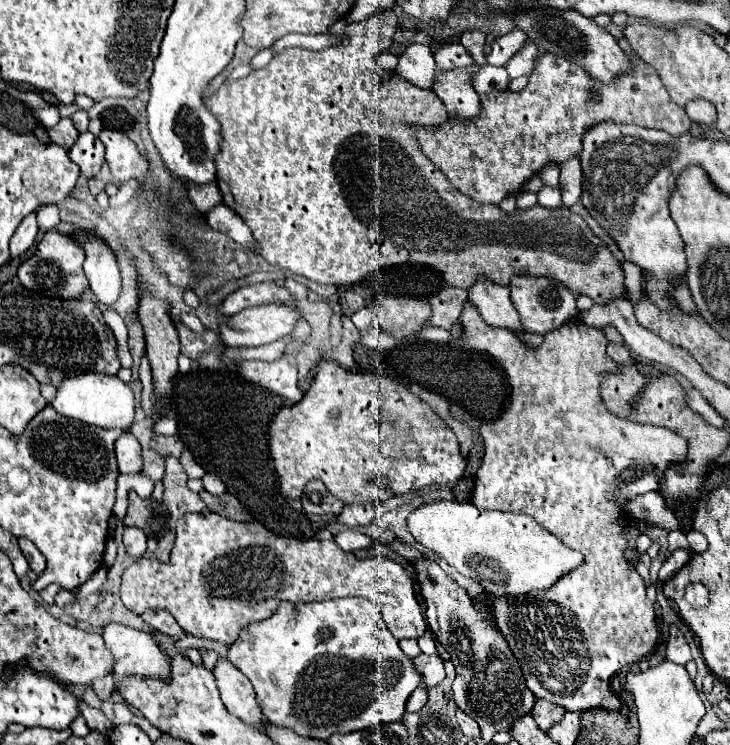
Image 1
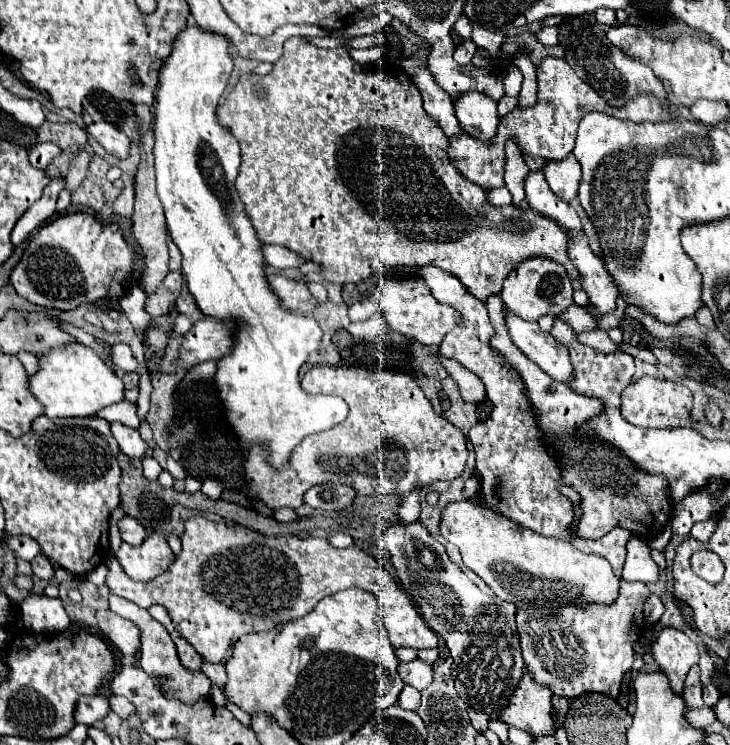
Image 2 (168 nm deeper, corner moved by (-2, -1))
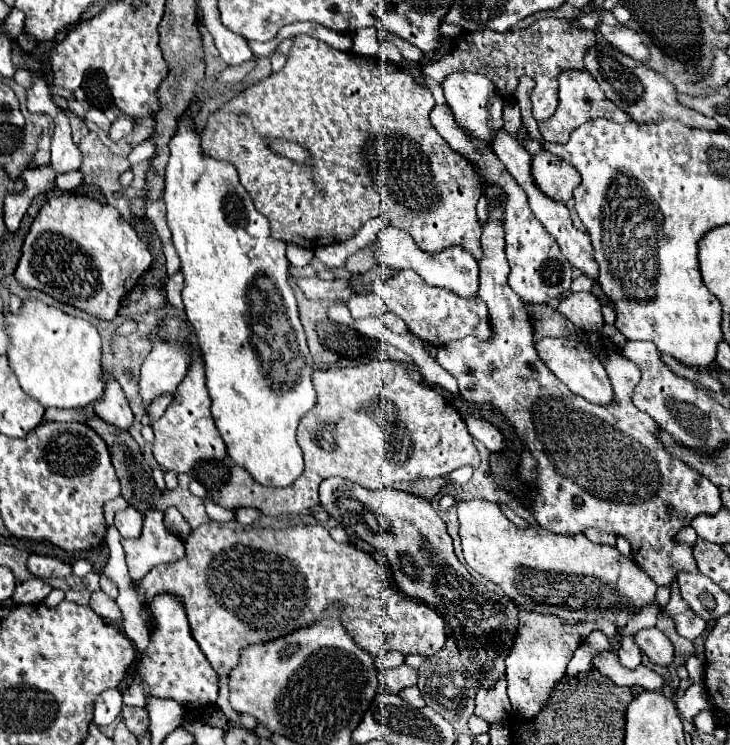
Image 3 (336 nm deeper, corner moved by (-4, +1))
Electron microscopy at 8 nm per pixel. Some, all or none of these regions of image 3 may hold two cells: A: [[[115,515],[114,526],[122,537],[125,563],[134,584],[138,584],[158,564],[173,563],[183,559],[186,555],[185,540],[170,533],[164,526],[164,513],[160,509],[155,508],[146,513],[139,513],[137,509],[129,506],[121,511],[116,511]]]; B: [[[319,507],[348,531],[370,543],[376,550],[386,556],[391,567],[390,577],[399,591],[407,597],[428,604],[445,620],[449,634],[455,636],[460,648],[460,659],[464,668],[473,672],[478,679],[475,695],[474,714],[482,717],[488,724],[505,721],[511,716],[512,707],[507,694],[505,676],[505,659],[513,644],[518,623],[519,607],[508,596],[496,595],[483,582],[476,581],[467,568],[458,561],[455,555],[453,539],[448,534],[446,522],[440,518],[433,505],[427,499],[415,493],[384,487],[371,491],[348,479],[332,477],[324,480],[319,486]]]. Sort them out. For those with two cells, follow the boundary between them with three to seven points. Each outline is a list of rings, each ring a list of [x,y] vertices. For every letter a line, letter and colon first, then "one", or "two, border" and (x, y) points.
A: two, border (143, 513), (140, 533), (135, 538), (122, 538)
B: two, border (504, 675), (502, 674), (491, 687), (478, 684)

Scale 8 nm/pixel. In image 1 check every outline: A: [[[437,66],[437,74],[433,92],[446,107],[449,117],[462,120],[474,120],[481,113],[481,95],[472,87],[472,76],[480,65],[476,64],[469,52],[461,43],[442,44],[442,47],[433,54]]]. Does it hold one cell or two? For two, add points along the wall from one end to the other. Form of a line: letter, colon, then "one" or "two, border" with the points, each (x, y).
A: two, border (474, 62), (471, 66), (437, 71)

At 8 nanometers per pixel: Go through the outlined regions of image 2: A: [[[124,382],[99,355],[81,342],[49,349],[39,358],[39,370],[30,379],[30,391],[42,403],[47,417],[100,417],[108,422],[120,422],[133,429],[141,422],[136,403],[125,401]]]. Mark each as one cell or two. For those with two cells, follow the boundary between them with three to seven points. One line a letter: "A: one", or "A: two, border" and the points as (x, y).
A: two, border (124, 400), (109, 404), (102, 408), (97, 415)

